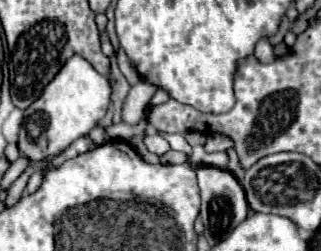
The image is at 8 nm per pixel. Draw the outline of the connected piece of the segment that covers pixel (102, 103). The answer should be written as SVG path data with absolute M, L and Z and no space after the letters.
M72 56L56 78L44 88L42 96L24 110L24 140L18 140L20 156L26 156L30 168L34 168L38 162L50 160L64 152L74 140L88 136L90 130L106 116L110 94L112 88L108 78L98 74L82 56Z

